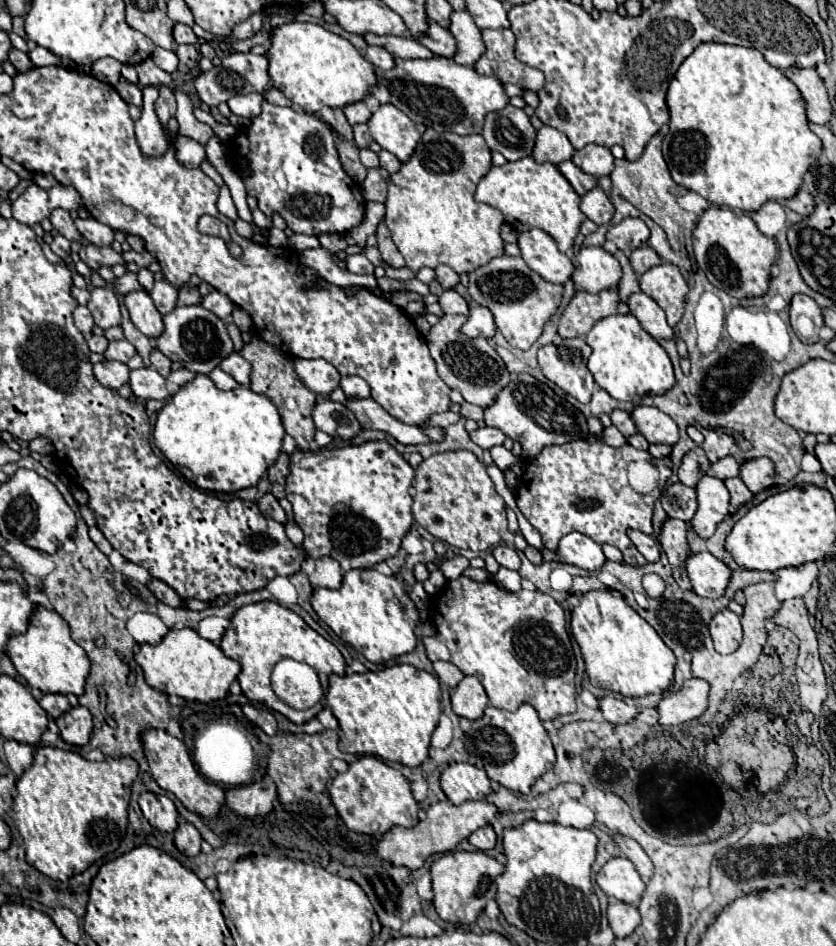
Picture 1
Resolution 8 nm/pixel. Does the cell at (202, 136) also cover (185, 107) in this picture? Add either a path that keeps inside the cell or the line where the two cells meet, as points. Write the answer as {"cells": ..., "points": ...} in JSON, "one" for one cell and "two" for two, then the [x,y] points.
{"cells":"one","points":[[198,131]]}

